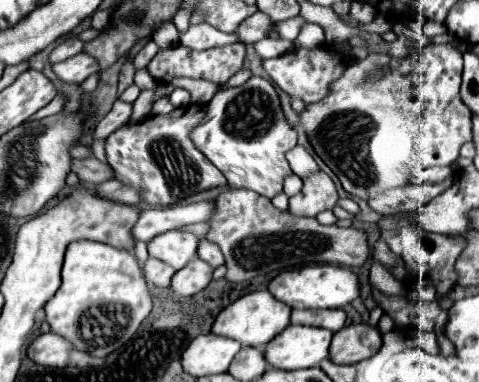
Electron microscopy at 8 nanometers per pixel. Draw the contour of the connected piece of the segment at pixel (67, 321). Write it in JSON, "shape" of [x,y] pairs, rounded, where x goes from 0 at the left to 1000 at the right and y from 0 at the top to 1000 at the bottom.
{"shape":[[[167,628],[150,634],[138,654],[134,675],[134,702],[129,702],[129,749],[121,764],[96,791],[92,817],[96,817],[96,843],[104,848],[104,864],[142,895],[159,916],[184,921],[192,932],[221,932],[221,911],[188,911],[167,880],[163,880],[163,838],[171,817],[180,817],[188,801],[209,801],[209,796],[255,796],[271,806],[271,848],[288,859],[288,848],[313,822],[317,812],[317,780],[301,733],[301,717],[276,670],[276,660],[246,654],[238,644],[213,639],[213,634],[192,634],[192,628]]]}

